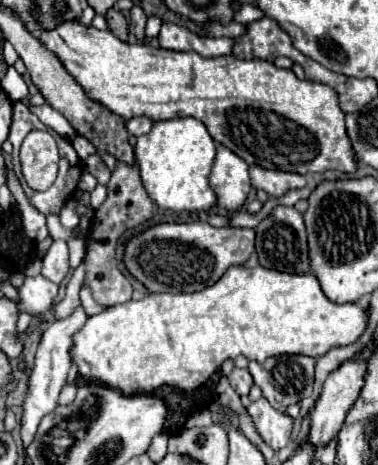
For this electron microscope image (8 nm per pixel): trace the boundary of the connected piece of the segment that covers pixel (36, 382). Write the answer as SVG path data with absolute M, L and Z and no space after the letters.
M78 306L68 318L56 320L42 334L42 340L40 340L38 350L36 350L36 360L34 360L32 376L30 376L28 396L26 396L24 406L22 406L24 408L24 412L22 412L22 442L24 442L24 448L32 442L32 436L36 434L36 428L38 428L42 416L52 412L58 406L60 390L64 388L66 374L68 374L68 370L72 366L72 360L70 360L70 354L68 354L68 350L72 346L72 336L74 336L74 332L78 332L84 326L86 320L88 320L88 316L86 316L84 308Z

